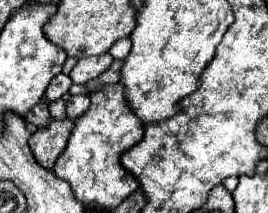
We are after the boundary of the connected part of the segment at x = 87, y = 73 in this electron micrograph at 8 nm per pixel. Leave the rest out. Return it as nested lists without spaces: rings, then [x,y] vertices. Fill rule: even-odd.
[[[104,53],[104,55],[98,55],[98,57],[84,57],[76,63],[76,67],[72,69],[70,73],[70,79],[74,83],[88,83],[92,79],[96,79],[100,73],[104,73],[110,65],[112,65],[112,55],[110,53]]]

